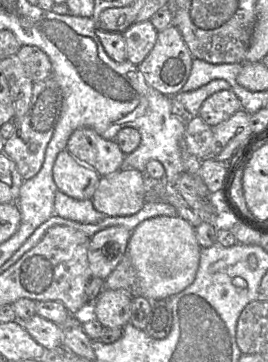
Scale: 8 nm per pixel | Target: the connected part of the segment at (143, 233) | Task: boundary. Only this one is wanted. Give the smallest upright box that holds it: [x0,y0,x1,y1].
[127,216,200,301]

